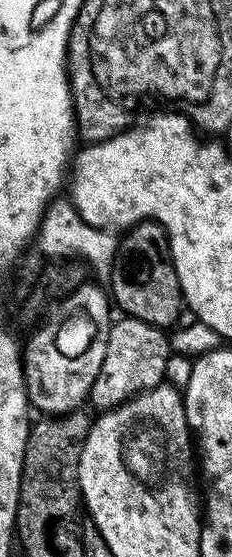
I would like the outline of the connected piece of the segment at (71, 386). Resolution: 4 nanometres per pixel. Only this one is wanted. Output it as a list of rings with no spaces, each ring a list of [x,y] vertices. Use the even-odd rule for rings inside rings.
[[[86,282],[58,301],[22,349],[23,377],[30,407],[40,408],[40,413],[48,416],[76,411],[82,405],[79,403],[90,397],[101,362],[105,362],[109,330],[113,323],[113,304],[108,293],[104,289],[102,292],[93,283]]]

